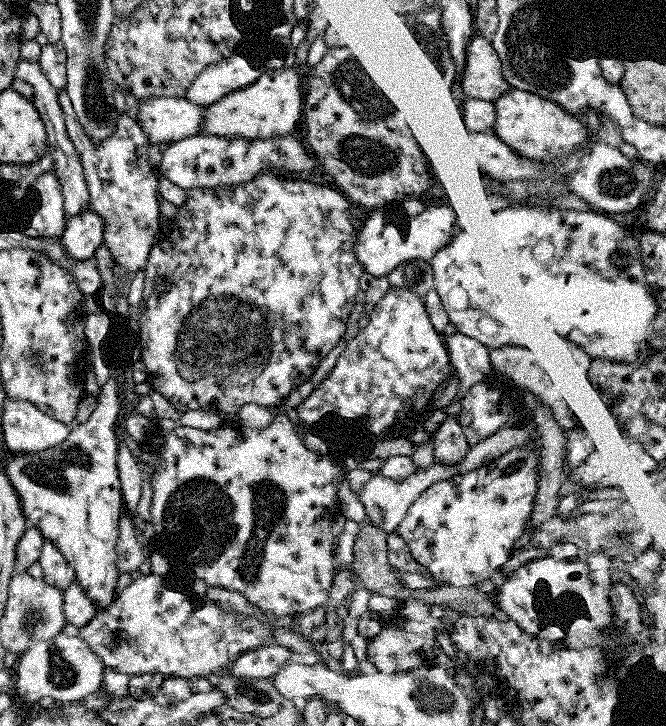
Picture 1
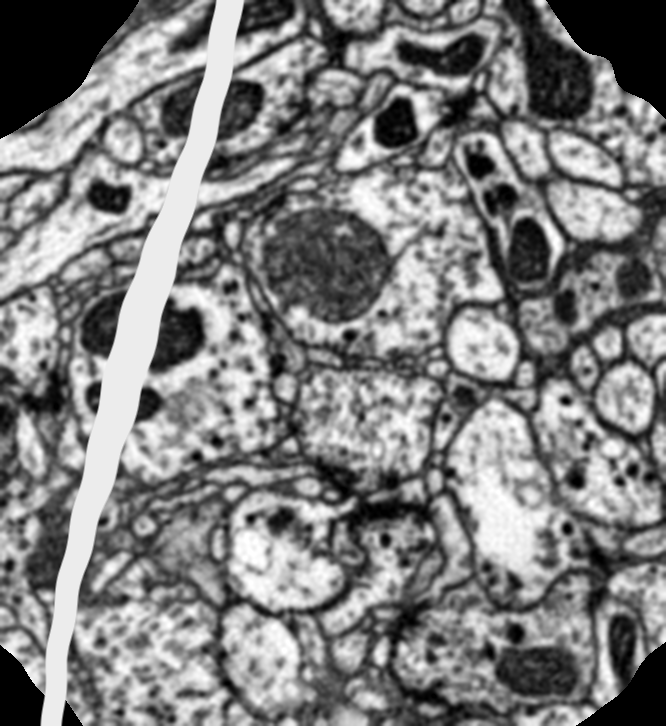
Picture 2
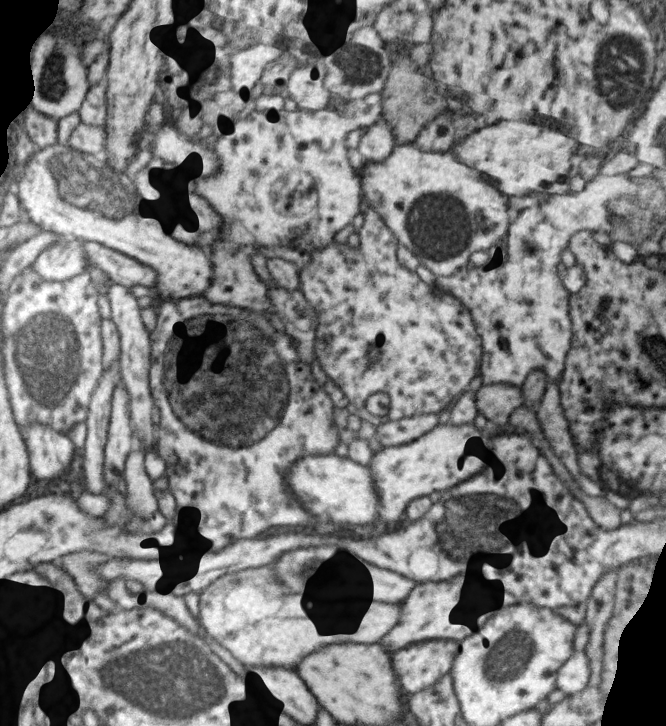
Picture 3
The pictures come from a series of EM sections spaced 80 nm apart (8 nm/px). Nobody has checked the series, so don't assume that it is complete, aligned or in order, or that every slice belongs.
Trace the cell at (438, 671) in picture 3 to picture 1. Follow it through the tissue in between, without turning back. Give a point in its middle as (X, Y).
(482, 78)

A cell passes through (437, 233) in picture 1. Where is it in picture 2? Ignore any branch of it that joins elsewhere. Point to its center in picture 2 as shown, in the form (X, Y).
(479, 344)

